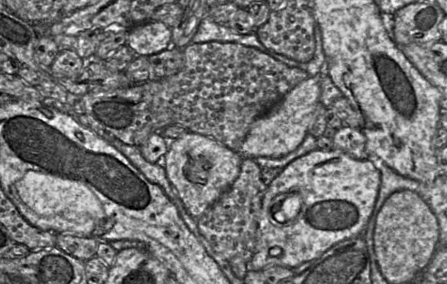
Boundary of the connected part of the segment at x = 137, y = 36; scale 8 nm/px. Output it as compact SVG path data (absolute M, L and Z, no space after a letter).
M147 21L129 30L127 45L137 56L150 56L172 46L172 29L160 21Z

